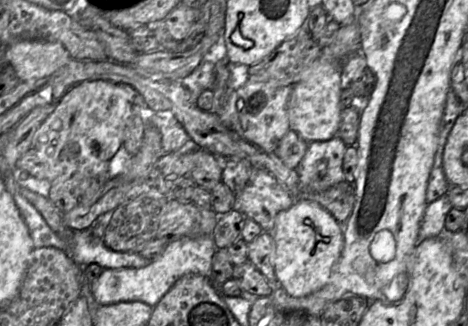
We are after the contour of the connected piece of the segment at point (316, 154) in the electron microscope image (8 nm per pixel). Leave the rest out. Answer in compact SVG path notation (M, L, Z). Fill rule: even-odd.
M339 136L308 143L307 151L294 169L307 192L323 192L345 180L343 157L347 145Z

